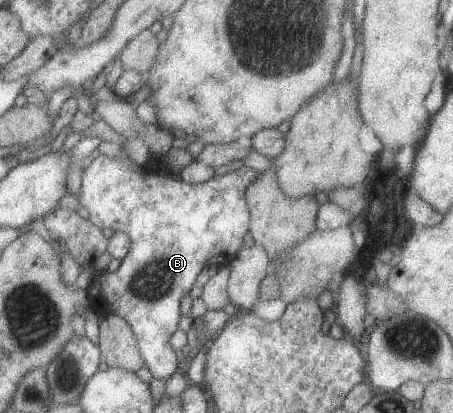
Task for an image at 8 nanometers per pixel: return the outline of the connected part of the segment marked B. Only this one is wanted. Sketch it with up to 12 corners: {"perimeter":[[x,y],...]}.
{"perimeter":[[100,155],[80,204],[133,238],[101,299],[153,377],[207,267],[246,247],[261,171],[199,185]]}

